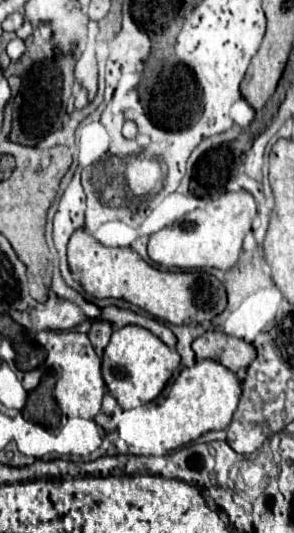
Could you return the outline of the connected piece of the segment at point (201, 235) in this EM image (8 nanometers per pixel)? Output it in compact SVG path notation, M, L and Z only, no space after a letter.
M237 191L225 193L219 199L207 203L203 209L195 209L185 219L157 231L149 237L149 257L161 267L177 269L203 269L213 267L227 271L231 269L241 253L245 235L251 231L251 223L257 215L257 205L251 193Z

